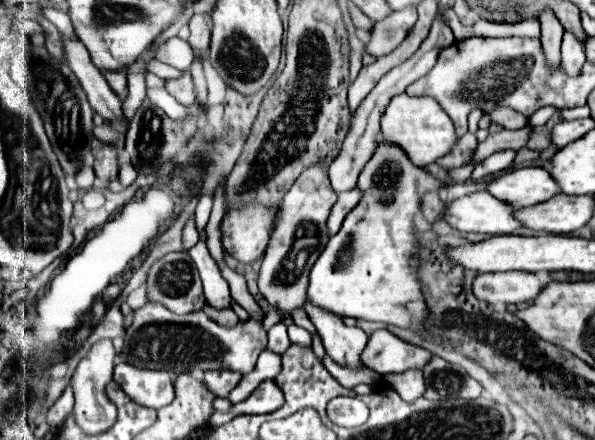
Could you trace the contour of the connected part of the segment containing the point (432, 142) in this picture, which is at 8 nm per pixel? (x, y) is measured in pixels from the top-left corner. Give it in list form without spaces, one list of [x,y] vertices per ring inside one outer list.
[[[397,94],[391,98],[381,116],[381,140],[385,144],[401,148],[415,166],[429,166],[453,148],[455,128],[443,108],[437,104],[437,100]]]

